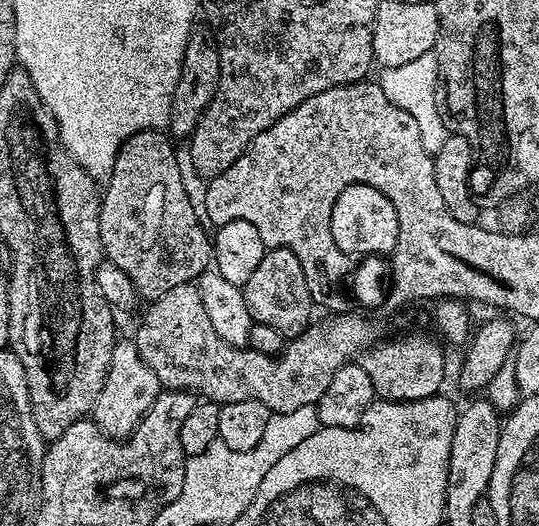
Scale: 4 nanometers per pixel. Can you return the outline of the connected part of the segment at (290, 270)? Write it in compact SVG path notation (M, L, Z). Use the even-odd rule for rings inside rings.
M287 248L266 249L263 260L259 260L259 268L255 268L251 280L247 280L243 289L253 321L275 328L286 339L296 338L311 325L312 318L309 317L315 313L315 307L307 292L303 268L299 268L299 256L295 256L295 252Z

